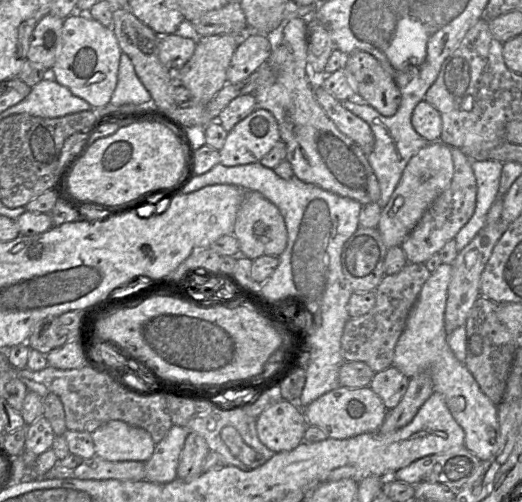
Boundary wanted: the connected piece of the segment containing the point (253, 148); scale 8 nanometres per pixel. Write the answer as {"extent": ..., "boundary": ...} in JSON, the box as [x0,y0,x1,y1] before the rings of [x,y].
{"extent":[219,107,280,167],"boundary":[[[257,107],[228,132],[223,147],[219,150],[220,163],[227,167],[259,162],[280,141],[278,123],[271,112]]]}

